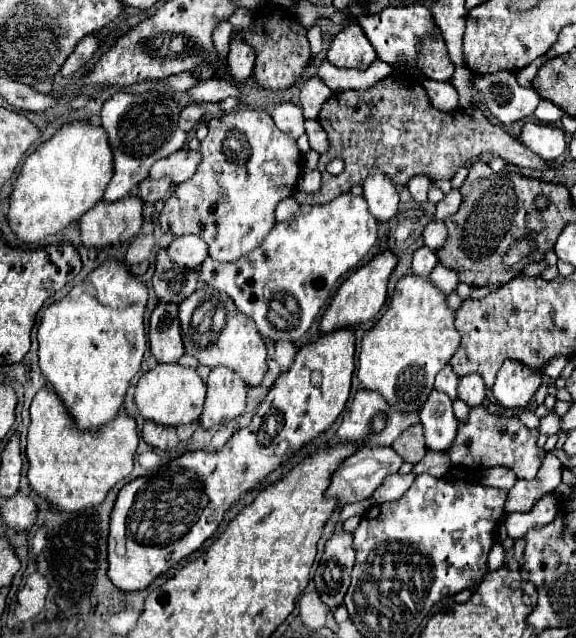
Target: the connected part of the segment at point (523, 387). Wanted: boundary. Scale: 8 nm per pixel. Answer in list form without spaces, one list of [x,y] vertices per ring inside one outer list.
[[[505,361],[497,373],[493,395],[503,407],[523,409],[541,387],[541,369],[531,369],[519,361]]]

